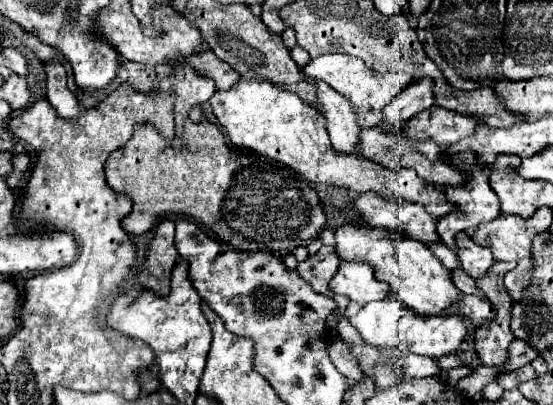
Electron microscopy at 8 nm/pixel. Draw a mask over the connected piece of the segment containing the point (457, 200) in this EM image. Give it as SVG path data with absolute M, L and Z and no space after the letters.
M474 167L468 173L472 175L472 179L468 179L468 187L448 187L446 189L446 199L448 199L448 203L452 203L456 207L456 211L440 217L438 225L436 225L436 231L438 231L440 239L442 239L442 243L446 247L450 247L454 253L458 253L458 247L456 247L456 235L458 233L462 233L466 229L472 229L472 227L478 227L480 223L492 221L492 219L496 219L500 215L500 201L498 201L496 193L490 187L486 171L480 169L480 167Z

